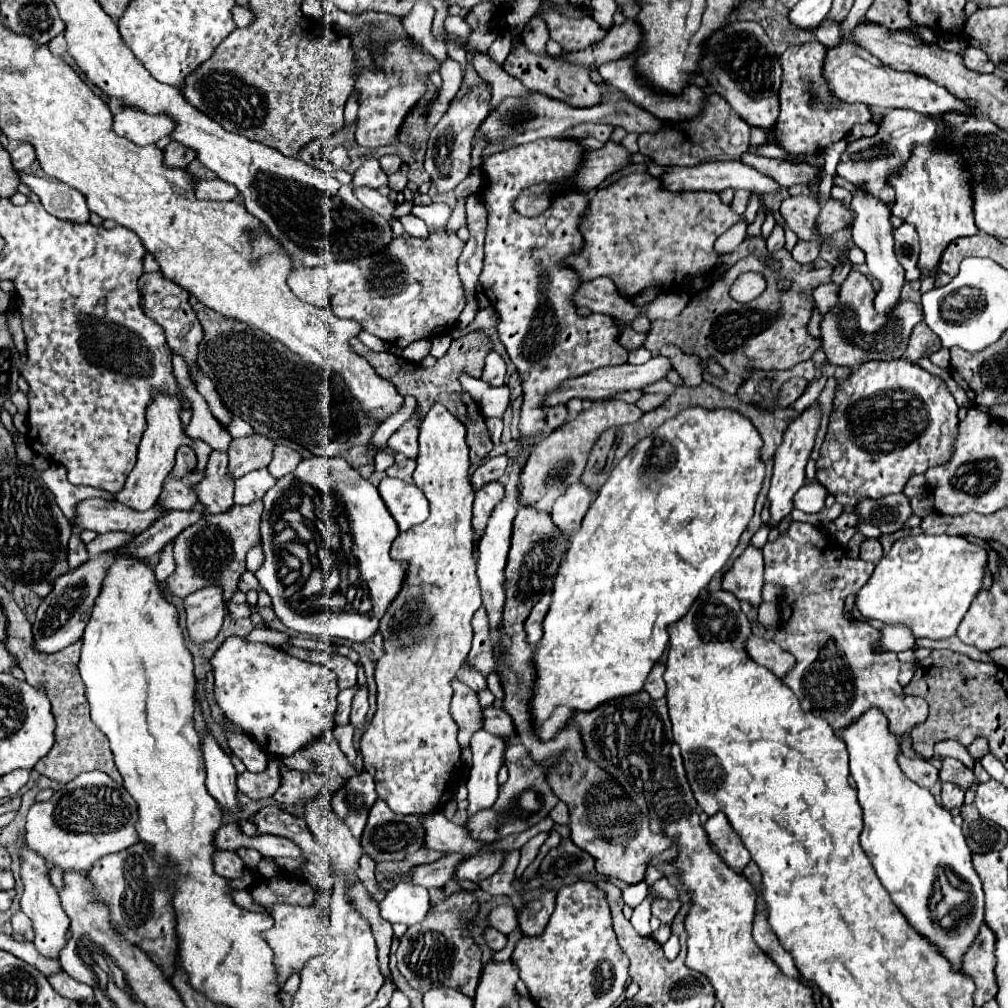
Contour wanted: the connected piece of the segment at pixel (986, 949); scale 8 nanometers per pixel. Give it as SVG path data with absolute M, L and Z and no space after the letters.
M982 923L974 943L962 955L962 971L970 975L976 983L976 993L974 993L976 1007L980 1007L982 1001L994 999L998 991L994 973L996 967L994 951L996 951L996 935L986 923Z

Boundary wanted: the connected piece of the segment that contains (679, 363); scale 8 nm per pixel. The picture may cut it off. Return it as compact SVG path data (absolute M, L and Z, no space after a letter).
M664 345L660 349L660 353L672 357L676 371L684 379L686 385L692 385L692 387L700 385L700 381L702 381L702 361L700 361L698 355L688 355L676 345Z

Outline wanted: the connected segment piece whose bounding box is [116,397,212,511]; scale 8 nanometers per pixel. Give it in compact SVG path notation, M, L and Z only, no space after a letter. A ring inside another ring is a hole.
M158 397L150 405L148 415L146 415L148 417L148 429L146 429L146 433L140 441L136 465L134 465L132 473L128 475L128 479L124 483L124 489L120 493L116 493L116 501L120 501L122 505L126 505L134 511L148 511L148 509L154 507L154 503L158 501L158 497L162 493L162 485L166 481L166 475L174 467L174 455L176 455L176 449L180 445L189 445L194 449L198 458L196 465L198 472L202 472L206 468L212 449L201 439L199 439L199 443L196 443L194 439L184 435L182 425L180 425L180 411L182 411L182 407L178 407L178 399Z

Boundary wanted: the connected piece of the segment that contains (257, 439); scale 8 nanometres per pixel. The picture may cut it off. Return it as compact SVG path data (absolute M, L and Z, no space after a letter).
M260 433L232 439L228 449L228 459L230 459L228 469L236 479L254 469L264 469L272 461L272 451L274 451L274 441L266 439Z

